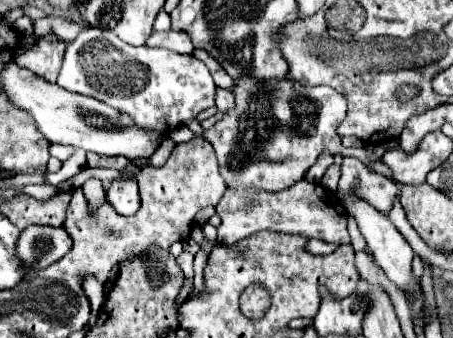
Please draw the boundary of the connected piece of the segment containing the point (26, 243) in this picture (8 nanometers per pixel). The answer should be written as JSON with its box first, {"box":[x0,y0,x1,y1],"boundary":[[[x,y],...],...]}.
{"box":[18,226,72,270],"boundary":[[[28,226],[18,244],[18,256],[22,262],[28,262],[30,270],[42,270],[62,256],[66,256],[72,248],[72,238],[64,228],[52,226]]]}

